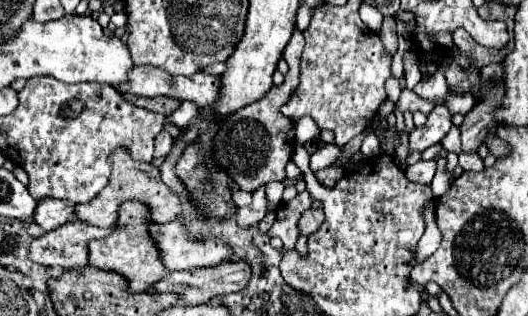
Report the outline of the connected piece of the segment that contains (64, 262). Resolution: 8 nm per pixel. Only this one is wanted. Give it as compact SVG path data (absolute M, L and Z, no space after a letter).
M79 220L67 222L31 242L29 258L43 266L85 268L89 266L89 242L105 238L107 234L111 234L111 230L89 226Z

